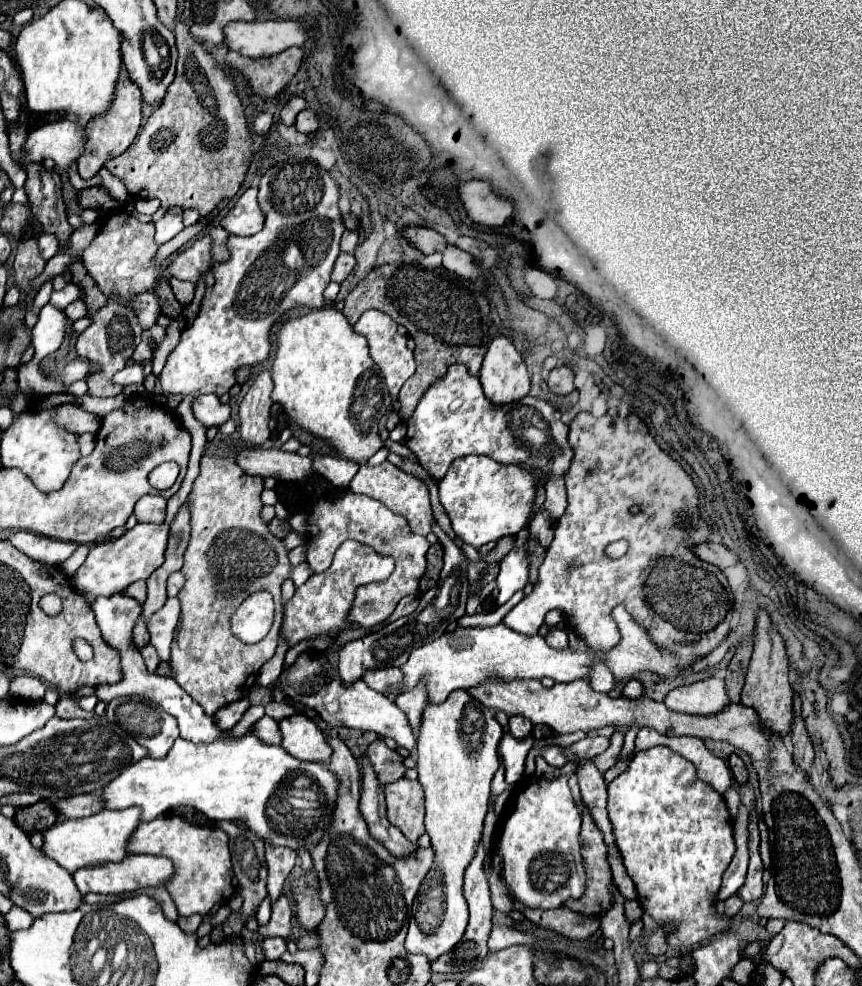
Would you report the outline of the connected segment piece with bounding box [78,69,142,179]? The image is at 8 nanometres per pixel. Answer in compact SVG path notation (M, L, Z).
M122 69L122 77L118 81L118 93L114 95L114 105L110 107L110 113L106 117L98 117L86 125L86 139L84 139L84 153L78 157L78 173L82 179L94 177L100 167L108 161L124 153L132 141L138 135L140 129L140 107L142 107L142 97L138 97L138 87L130 83L126 69Z

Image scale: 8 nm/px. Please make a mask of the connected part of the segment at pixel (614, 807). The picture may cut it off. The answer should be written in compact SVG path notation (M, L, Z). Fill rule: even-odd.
M668 747L638 751L630 761L628 771L618 775L608 785L608 817L626 873L636 885L640 907L662 927L672 925L668 935L670 947L688 949L732 927L730 917L716 913L716 893L726 867L736 853L732 817L722 795L718 795L704 781L696 779L696 767L690 761Z

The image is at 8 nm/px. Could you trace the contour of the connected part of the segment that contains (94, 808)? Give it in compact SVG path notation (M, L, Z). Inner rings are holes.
M74 795L74 797L68 797L68 799L62 799L62 801L56 801L52 803L54 811L66 819L78 819L78 817L90 817L98 811L102 811L102 801L98 795Z

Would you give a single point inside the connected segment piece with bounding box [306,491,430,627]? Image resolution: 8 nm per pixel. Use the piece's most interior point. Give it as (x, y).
(333, 519)

